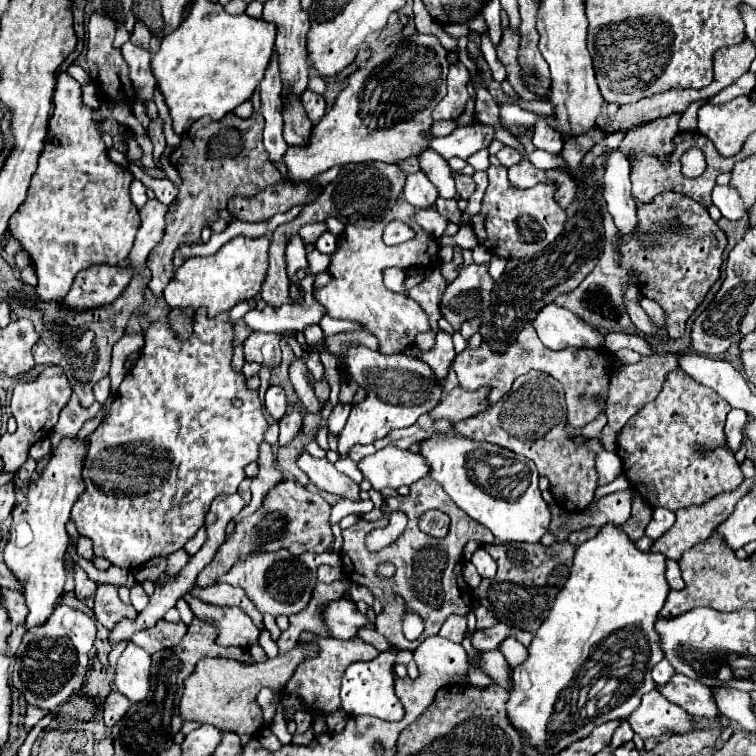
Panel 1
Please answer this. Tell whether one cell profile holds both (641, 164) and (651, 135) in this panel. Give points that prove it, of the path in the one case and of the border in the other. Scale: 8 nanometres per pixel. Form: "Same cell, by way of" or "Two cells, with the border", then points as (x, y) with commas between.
Two cells, with the border (628, 157), (633, 152), (646, 152), (667, 161), (671, 152), (674, 152), (673, 138), (679, 131)

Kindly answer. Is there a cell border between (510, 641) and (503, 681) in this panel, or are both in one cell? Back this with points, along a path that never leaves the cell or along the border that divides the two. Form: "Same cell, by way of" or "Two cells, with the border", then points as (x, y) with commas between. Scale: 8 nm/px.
Two cells, with the border (497, 650), (500, 650), (502, 652), (502, 655), (504, 655), (506, 661), (510, 664), (510, 667), (513, 668)

